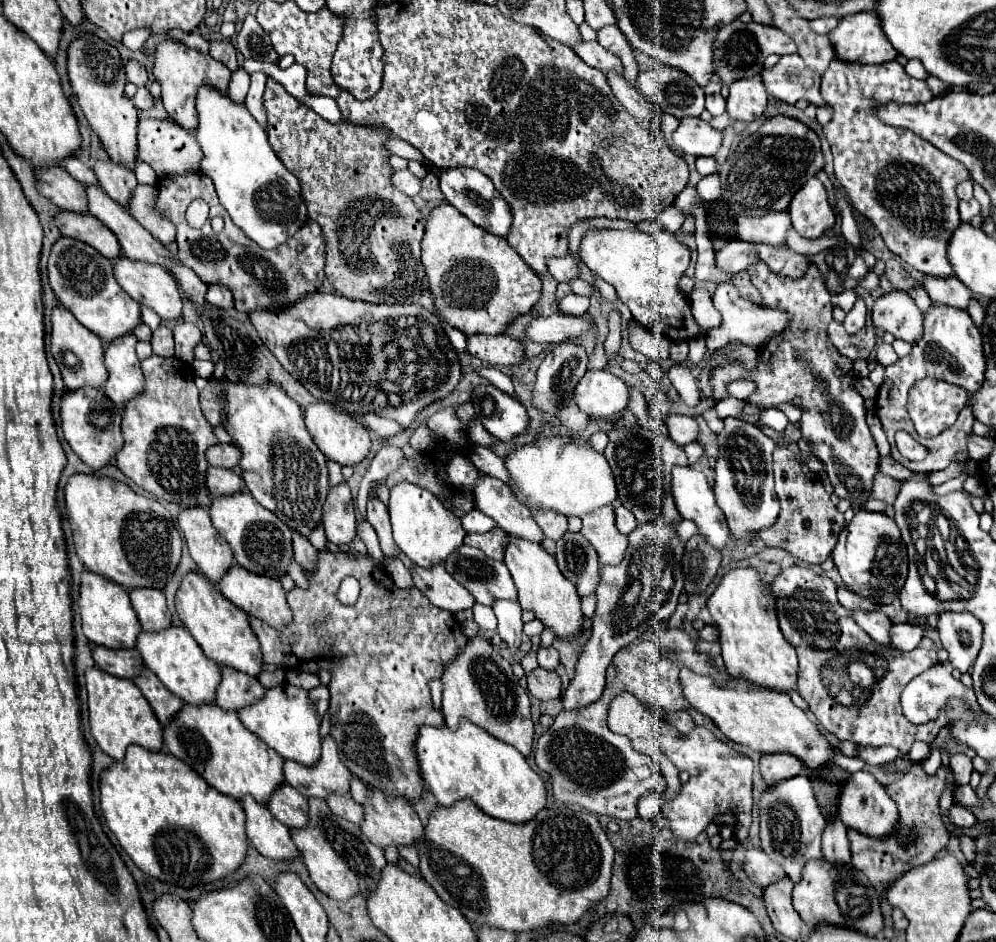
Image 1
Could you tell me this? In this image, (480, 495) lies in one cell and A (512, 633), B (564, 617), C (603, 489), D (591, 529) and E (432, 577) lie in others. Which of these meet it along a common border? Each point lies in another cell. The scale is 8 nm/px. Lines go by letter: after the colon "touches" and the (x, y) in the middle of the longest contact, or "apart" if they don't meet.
A: apart
B: touches (523, 538)
C: touches (517, 500)
D: apart
E: apart

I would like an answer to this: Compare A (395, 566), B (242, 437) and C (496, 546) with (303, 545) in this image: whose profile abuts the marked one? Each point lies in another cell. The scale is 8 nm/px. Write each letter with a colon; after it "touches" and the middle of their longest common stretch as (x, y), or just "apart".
A: apart
B: touches (299, 533)
C: apart

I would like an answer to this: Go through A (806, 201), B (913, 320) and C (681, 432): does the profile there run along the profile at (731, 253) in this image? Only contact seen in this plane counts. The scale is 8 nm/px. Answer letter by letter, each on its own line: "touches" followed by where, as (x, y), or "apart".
A: apart
B: apart
C: apart

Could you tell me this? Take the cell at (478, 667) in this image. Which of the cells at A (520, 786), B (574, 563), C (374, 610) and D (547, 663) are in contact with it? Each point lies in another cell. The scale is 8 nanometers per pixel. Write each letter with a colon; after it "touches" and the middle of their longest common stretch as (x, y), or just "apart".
A: touches (486, 732)
B: apart
C: touches (452, 657)
D: apart

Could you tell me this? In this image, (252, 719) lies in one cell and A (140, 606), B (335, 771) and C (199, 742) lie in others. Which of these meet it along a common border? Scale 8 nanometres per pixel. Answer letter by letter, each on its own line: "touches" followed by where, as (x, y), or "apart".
A: apart
B: touches (305, 764)
C: touches (258, 737)

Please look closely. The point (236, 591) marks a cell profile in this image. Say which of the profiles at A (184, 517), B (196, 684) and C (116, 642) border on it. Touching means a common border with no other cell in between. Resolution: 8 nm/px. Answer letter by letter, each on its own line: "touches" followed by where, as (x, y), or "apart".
A: touches (225, 573)
B: apart
C: apart

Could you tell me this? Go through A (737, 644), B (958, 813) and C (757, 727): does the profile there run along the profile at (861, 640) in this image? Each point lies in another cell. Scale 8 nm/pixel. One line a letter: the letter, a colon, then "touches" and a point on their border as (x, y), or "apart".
A: touches (783, 635)
B: apart
C: touches (813, 719)

